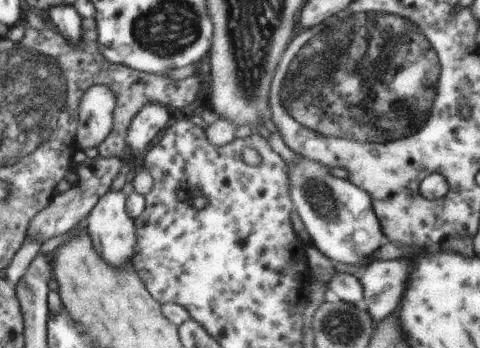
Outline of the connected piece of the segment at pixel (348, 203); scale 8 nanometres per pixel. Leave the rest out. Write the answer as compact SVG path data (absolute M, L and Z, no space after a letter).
M302 157L289 168L292 168L296 212L310 234L311 245L336 264L359 266L361 270L372 261L378 261L373 253L386 243L386 236L371 195L348 179L332 176L330 167L320 161Z

